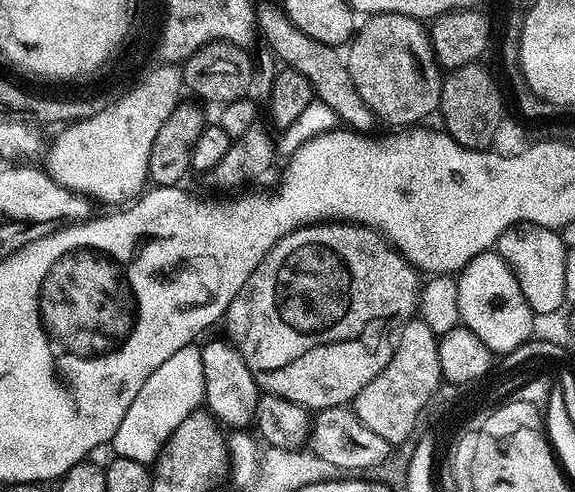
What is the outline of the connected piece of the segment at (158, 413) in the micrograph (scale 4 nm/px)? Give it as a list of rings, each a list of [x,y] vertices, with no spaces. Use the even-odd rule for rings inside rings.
[[[189,345],[178,349],[163,365],[158,365],[150,377],[138,389],[138,397],[130,409],[126,409],[126,417],[122,417],[122,425],[114,433],[110,447],[121,459],[138,461],[145,465],[155,464],[160,451],[167,445],[168,439],[188,417],[199,412],[204,403],[204,378],[202,377],[202,357],[200,347]]]

